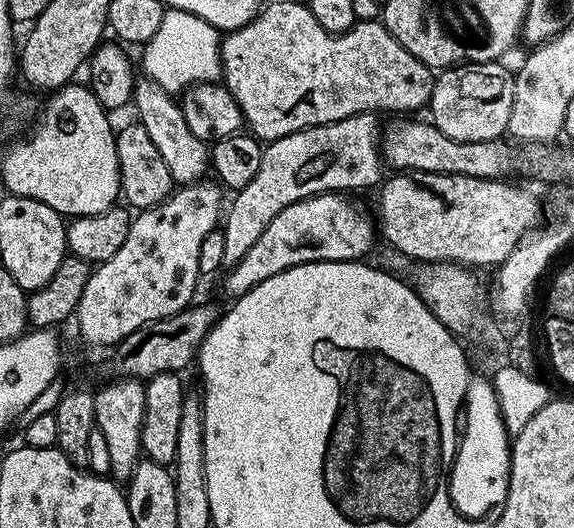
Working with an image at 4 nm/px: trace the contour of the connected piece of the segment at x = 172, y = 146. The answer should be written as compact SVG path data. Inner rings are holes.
M149 76L139 77L134 84L133 109L138 109L137 121L152 136L152 144L164 156L164 164L168 164L168 172L173 176L175 183L189 184L205 179L210 166L210 151L207 143L201 142L196 136L192 136L192 128L188 128L188 122L184 120L181 105L169 98L167 87L154 81Z

